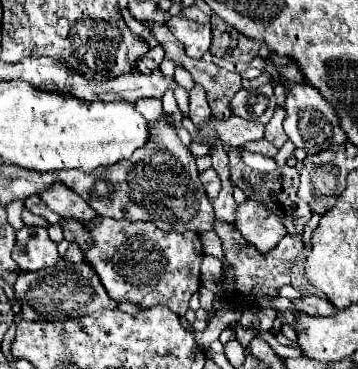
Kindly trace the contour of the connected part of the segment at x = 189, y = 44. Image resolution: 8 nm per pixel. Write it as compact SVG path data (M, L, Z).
M174 16L166 22L174 38L184 46L186 56L190 58L202 58L210 48L210 26L198 24L194 20L188 20L184 16Z

